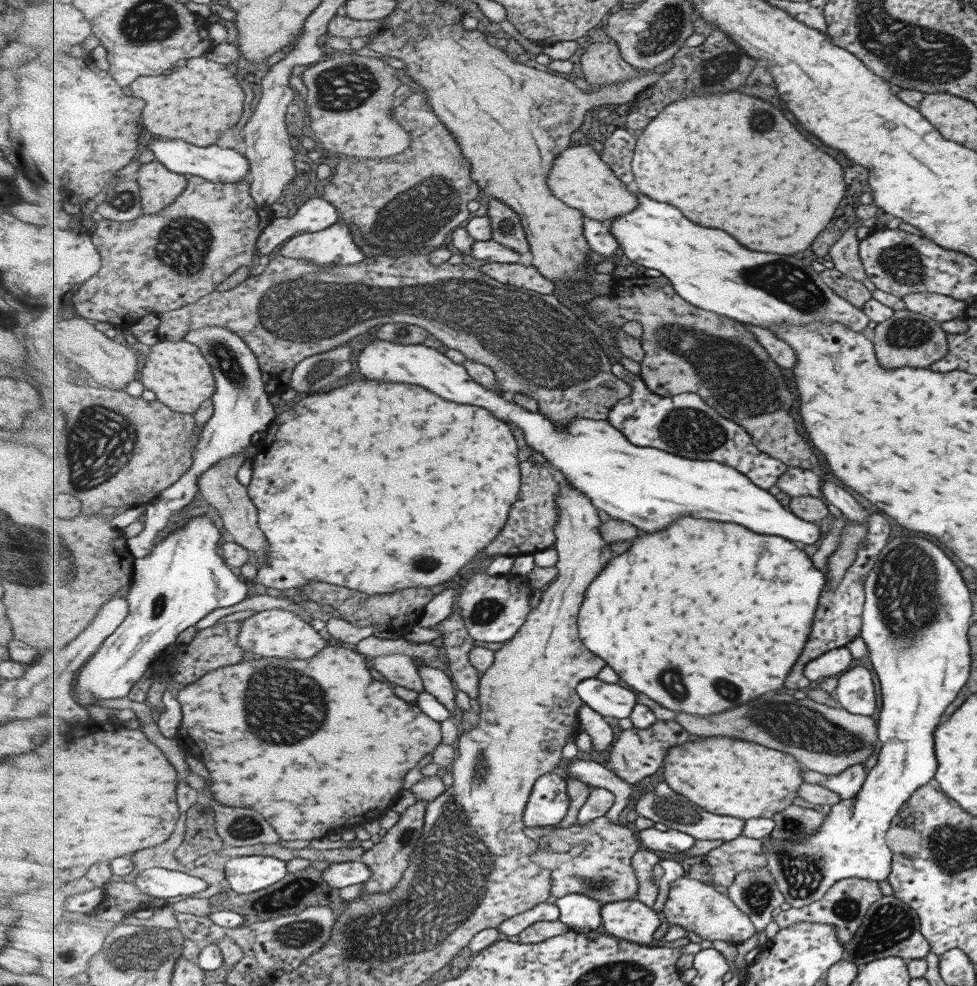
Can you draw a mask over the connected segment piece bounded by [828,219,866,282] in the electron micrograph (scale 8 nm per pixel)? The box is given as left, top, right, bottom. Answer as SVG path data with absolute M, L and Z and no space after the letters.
M856 219L828 250L834 269L843 276L859 282L866 277L858 257L858 238L856 237L857 228L862 225L863 221Z

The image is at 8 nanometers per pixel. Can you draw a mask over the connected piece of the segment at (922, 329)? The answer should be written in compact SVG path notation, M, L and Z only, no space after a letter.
M903 308L893 311L891 317L877 323L874 328L873 342L875 358L883 368L927 368L947 354L946 333L937 322L922 314L915 314Z

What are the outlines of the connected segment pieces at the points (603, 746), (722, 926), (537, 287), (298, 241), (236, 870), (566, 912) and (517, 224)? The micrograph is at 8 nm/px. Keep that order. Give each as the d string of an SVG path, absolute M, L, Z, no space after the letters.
M587 705L579 708L579 725L590 737L591 745L595 751L605 752L609 746L612 746L613 740L615 740L615 730L594 708Z
M685 875L671 883L662 915L669 925L681 926L691 937L696 937L705 946L717 940L738 944L757 935L757 929L750 915L735 906L729 895L717 892L711 885L687 878Z
M488 262L481 266L480 269L487 276L503 284L515 285L546 295L551 295L555 292L553 281L541 274L533 264L524 266L518 263Z
M342 221L319 232L298 233L276 253L291 259L310 260L319 266L349 266L365 260L365 254L353 242L349 226Z
M247 855L229 860L224 868L225 883L239 894L251 894L288 876L287 862L267 855Z
M567 894L563 898L556 897L554 903L559 906L559 918L557 919L569 926L570 931L589 933L597 930L602 924L601 909L604 904L590 896L585 896L584 894Z
M496 198L488 199L487 216L492 220L493 239L515 252L529 252L530 242L524 231L521 215Z

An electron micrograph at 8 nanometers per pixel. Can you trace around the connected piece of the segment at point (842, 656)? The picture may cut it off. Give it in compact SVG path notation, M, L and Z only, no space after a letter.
M846 647L833 648L811 660L806 666L805 676L815 685L822 678L835 677L835 674L841 674L848 670L851 660L853 657Z

